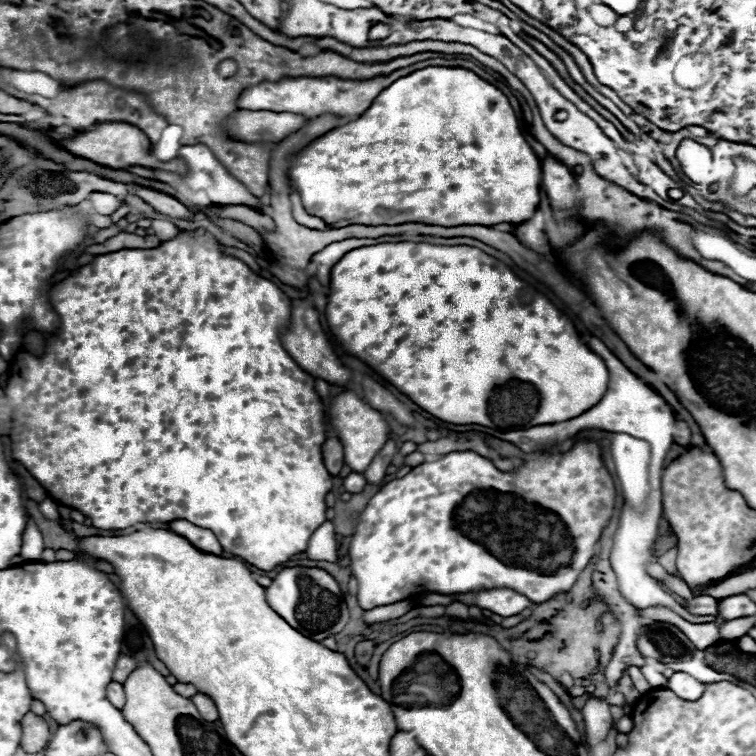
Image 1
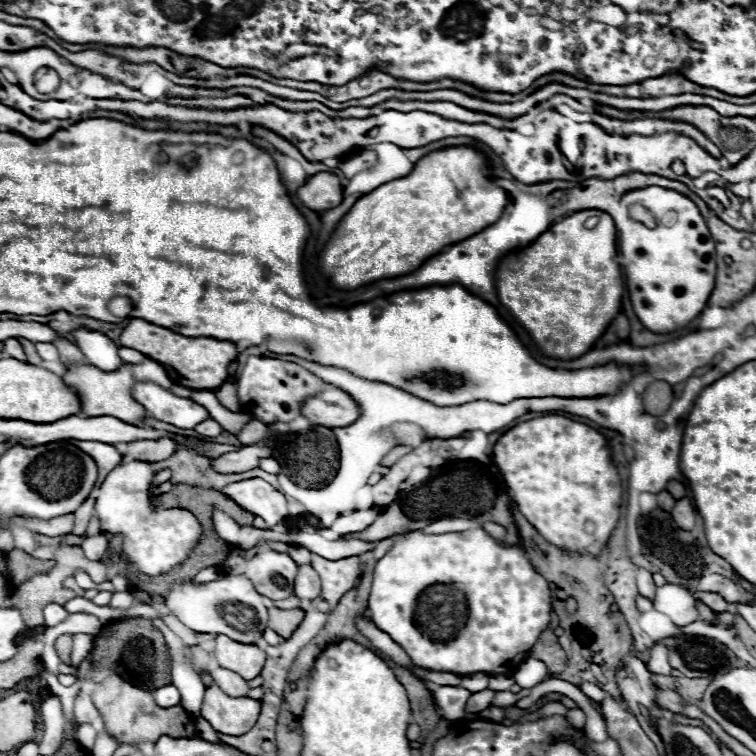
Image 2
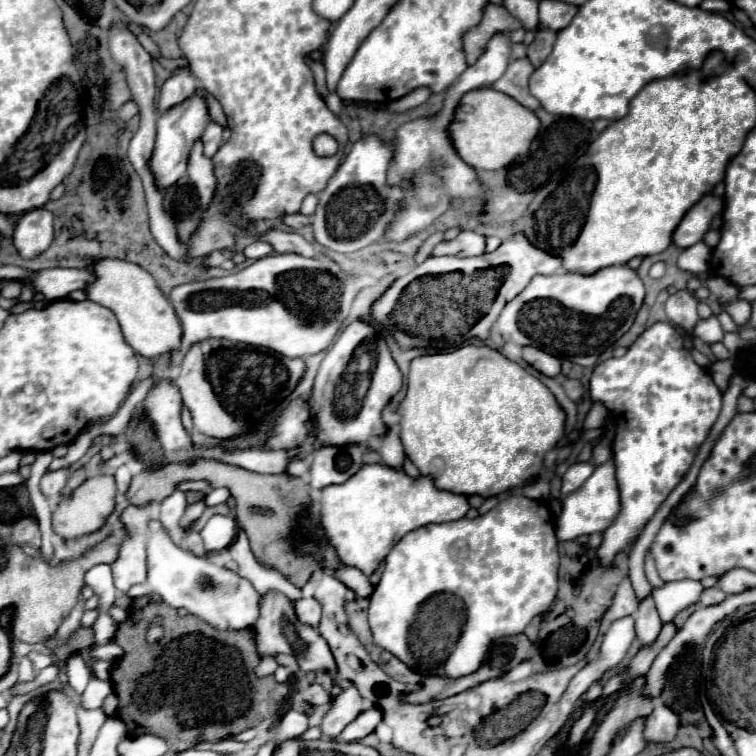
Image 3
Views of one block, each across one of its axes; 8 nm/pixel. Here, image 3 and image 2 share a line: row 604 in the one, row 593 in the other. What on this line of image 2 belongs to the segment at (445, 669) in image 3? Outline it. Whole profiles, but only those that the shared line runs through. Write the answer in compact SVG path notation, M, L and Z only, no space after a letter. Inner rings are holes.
M482 528L432 534L426 536L418 530L408 532L404 540L398 540L384 558L378 560L374 570L372 592L368 598L368 616L380 630L384 630L406 654L412 664L430 672L450 672L458 676L470 674L504 674L516 670L520 662L528 658L530 648L536 644L538 636L546 630L552 612L552 596L546 580L534 572L520 546L502 546L492 540ZM432 584L460 584L466 596L466 608L456 608L452 614L428 616L428 610L420 616L416 614L418 596Z

